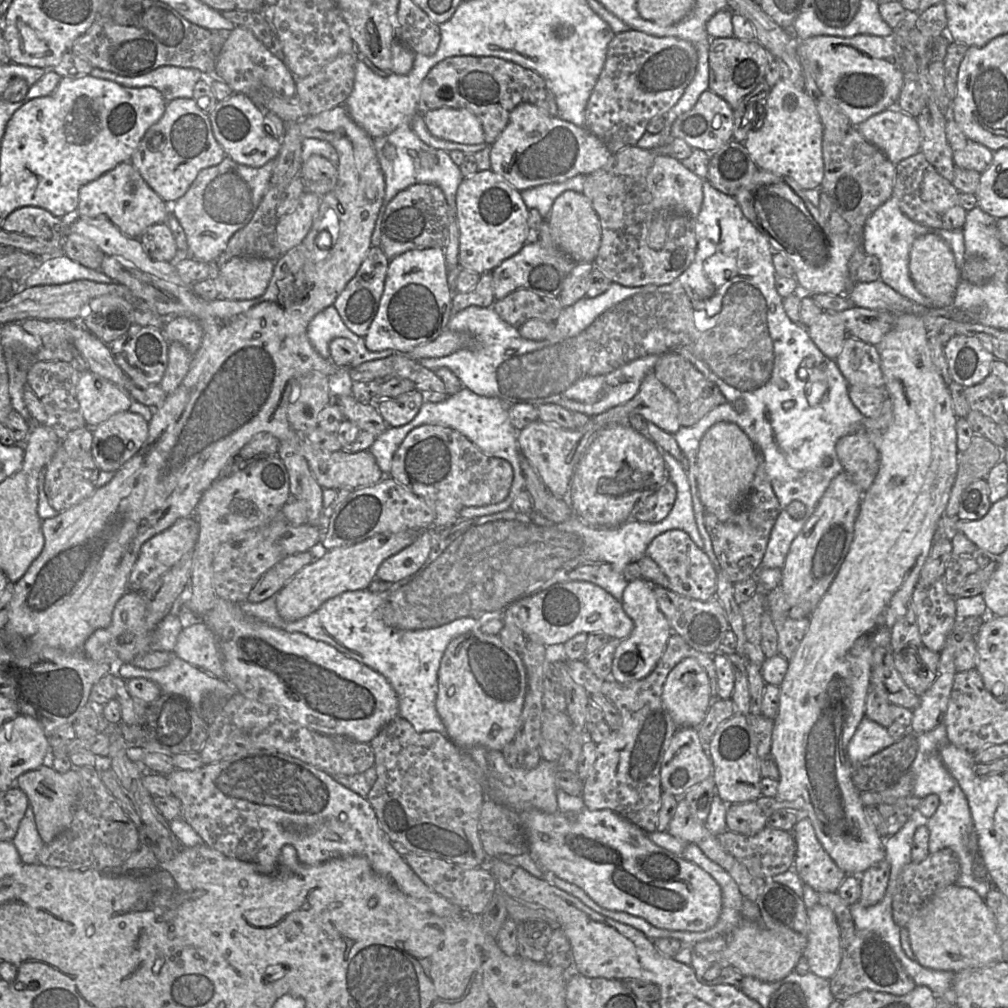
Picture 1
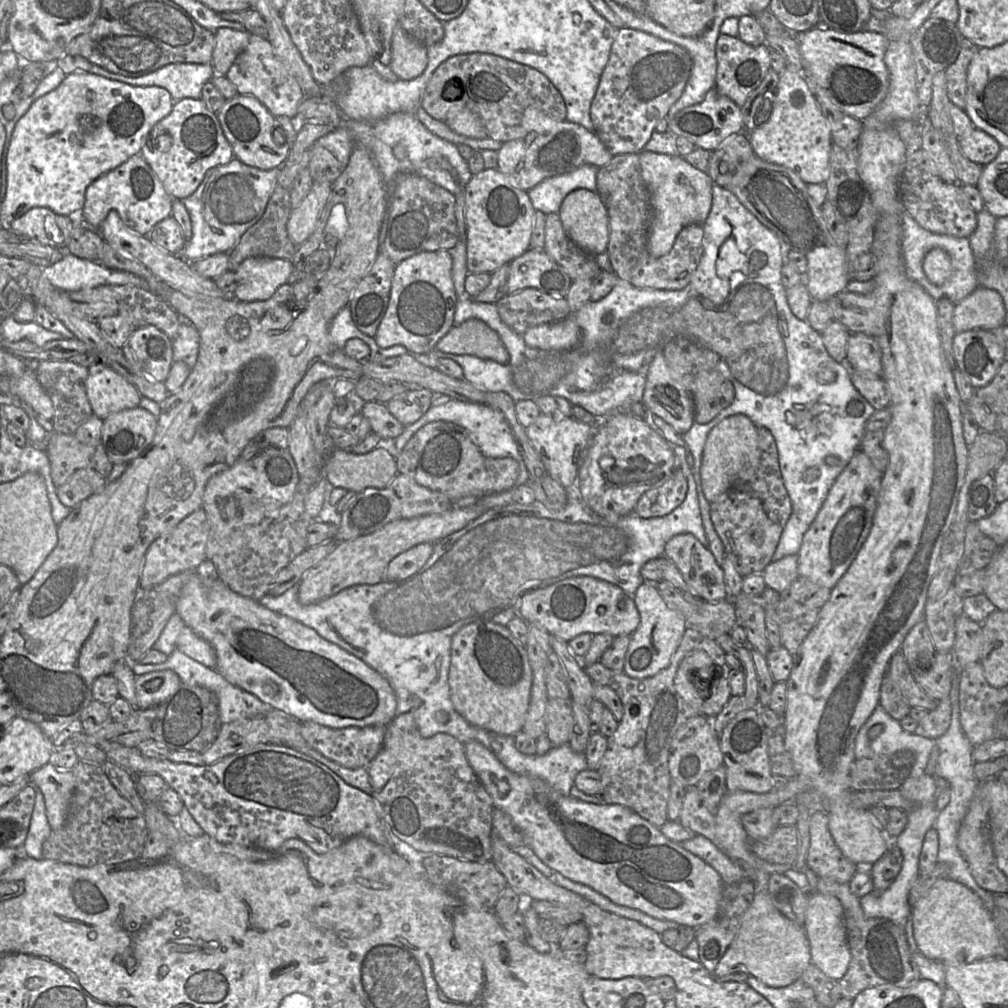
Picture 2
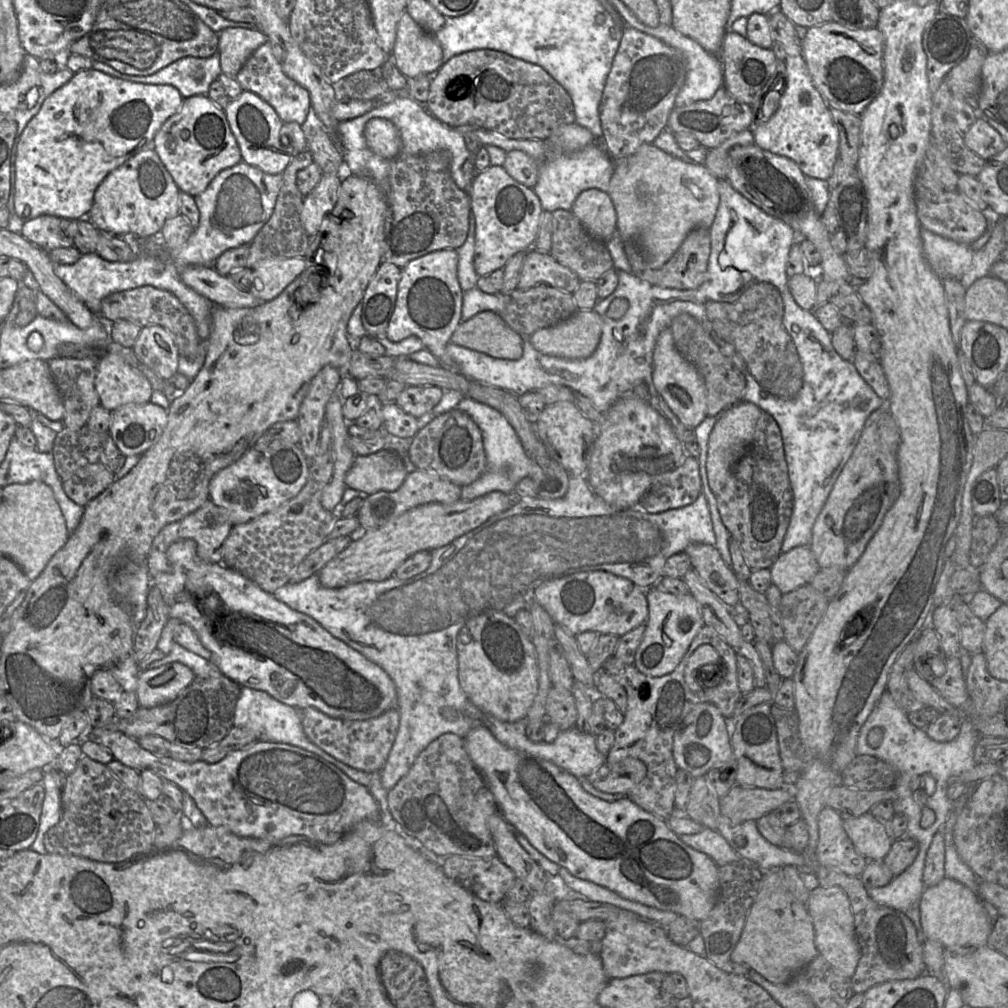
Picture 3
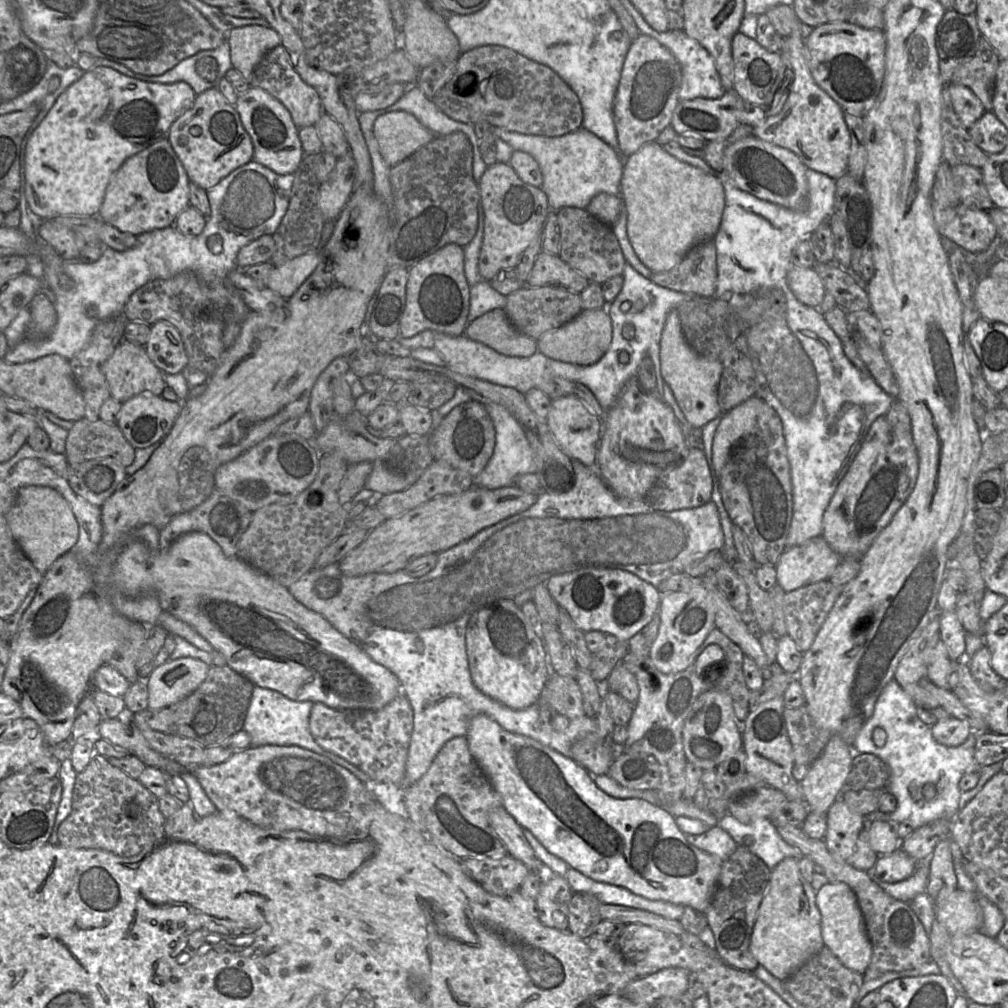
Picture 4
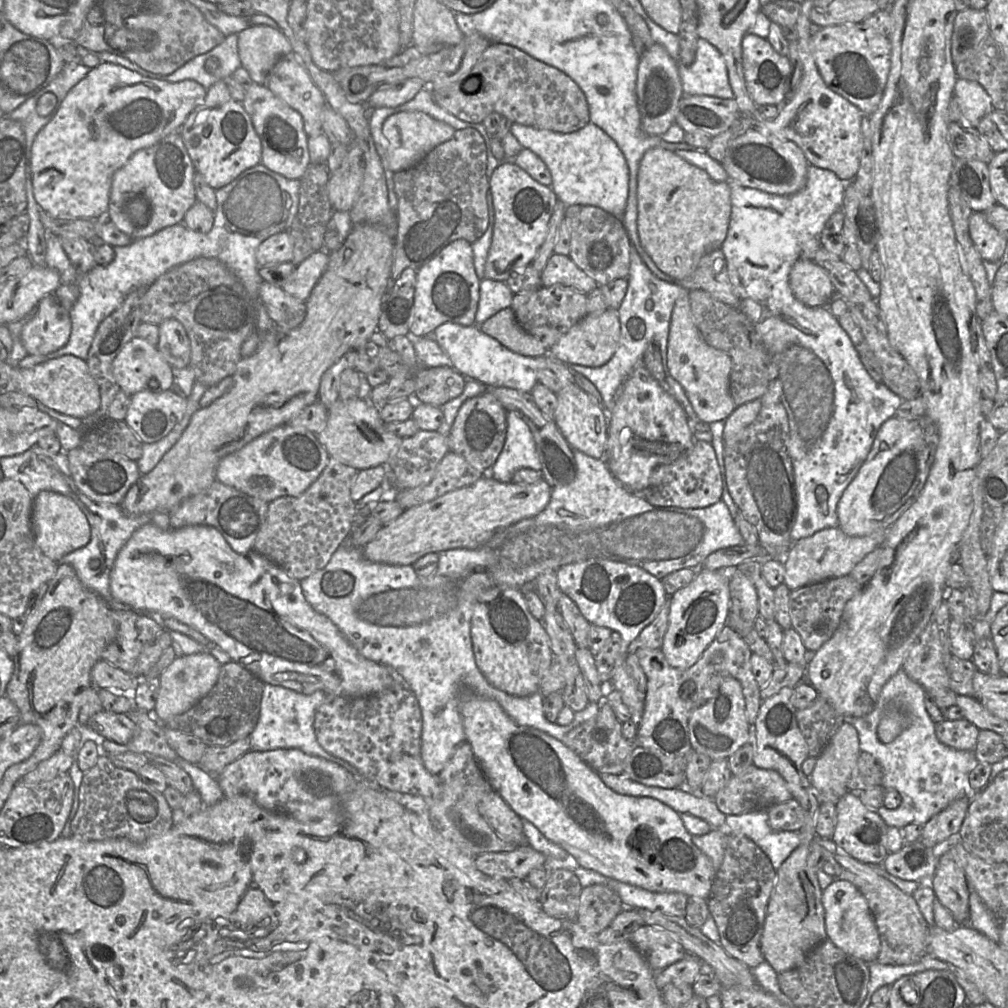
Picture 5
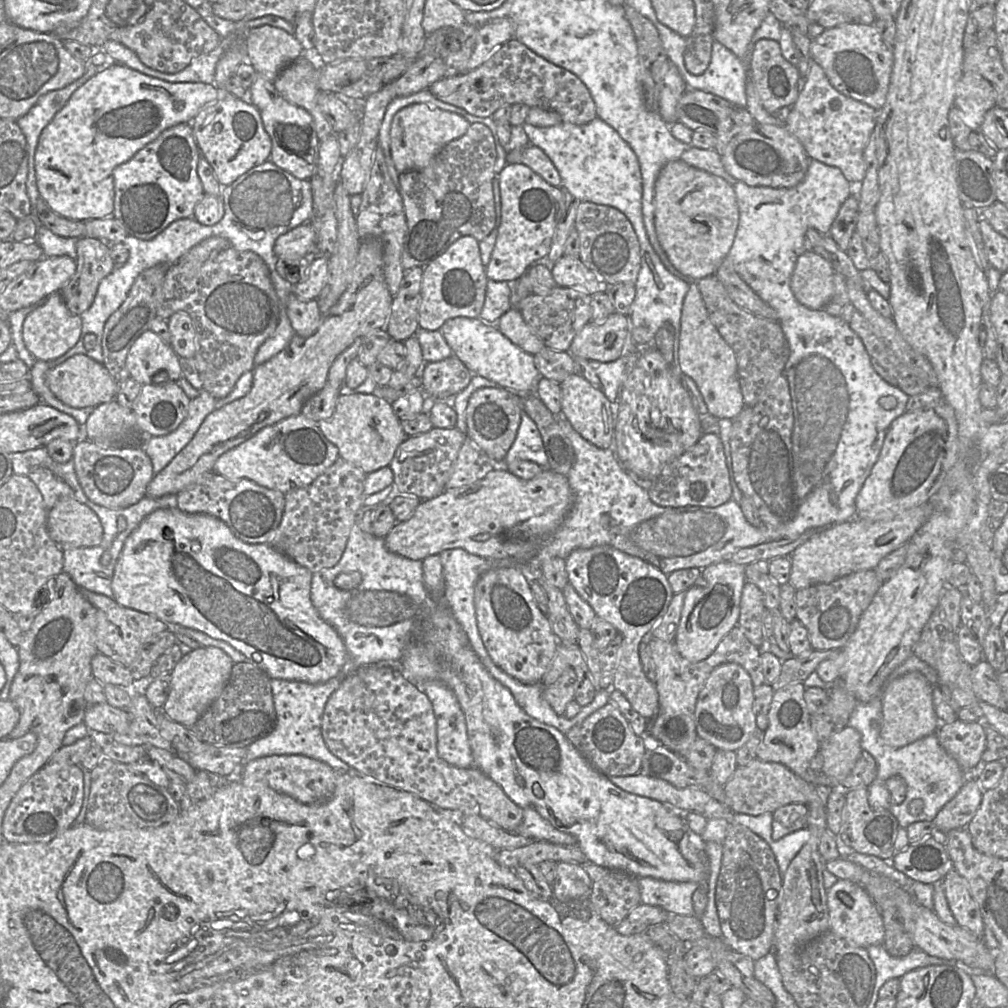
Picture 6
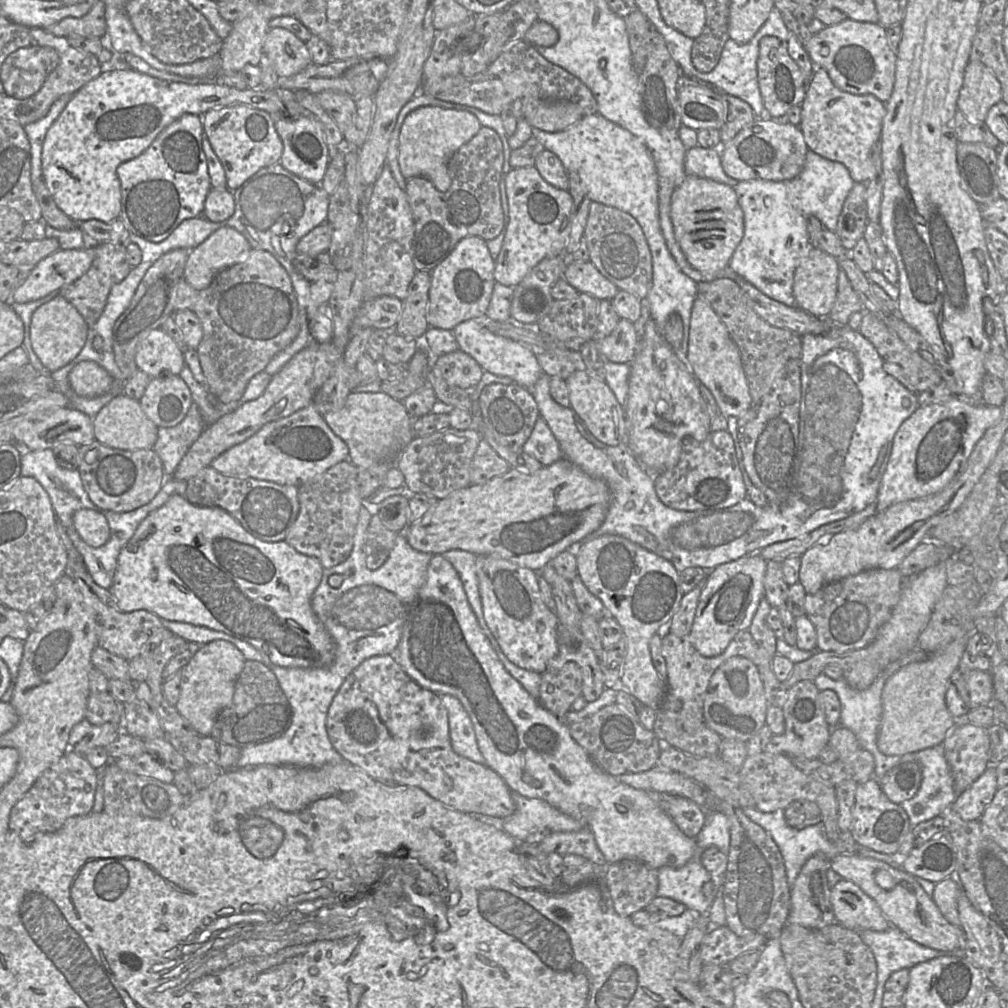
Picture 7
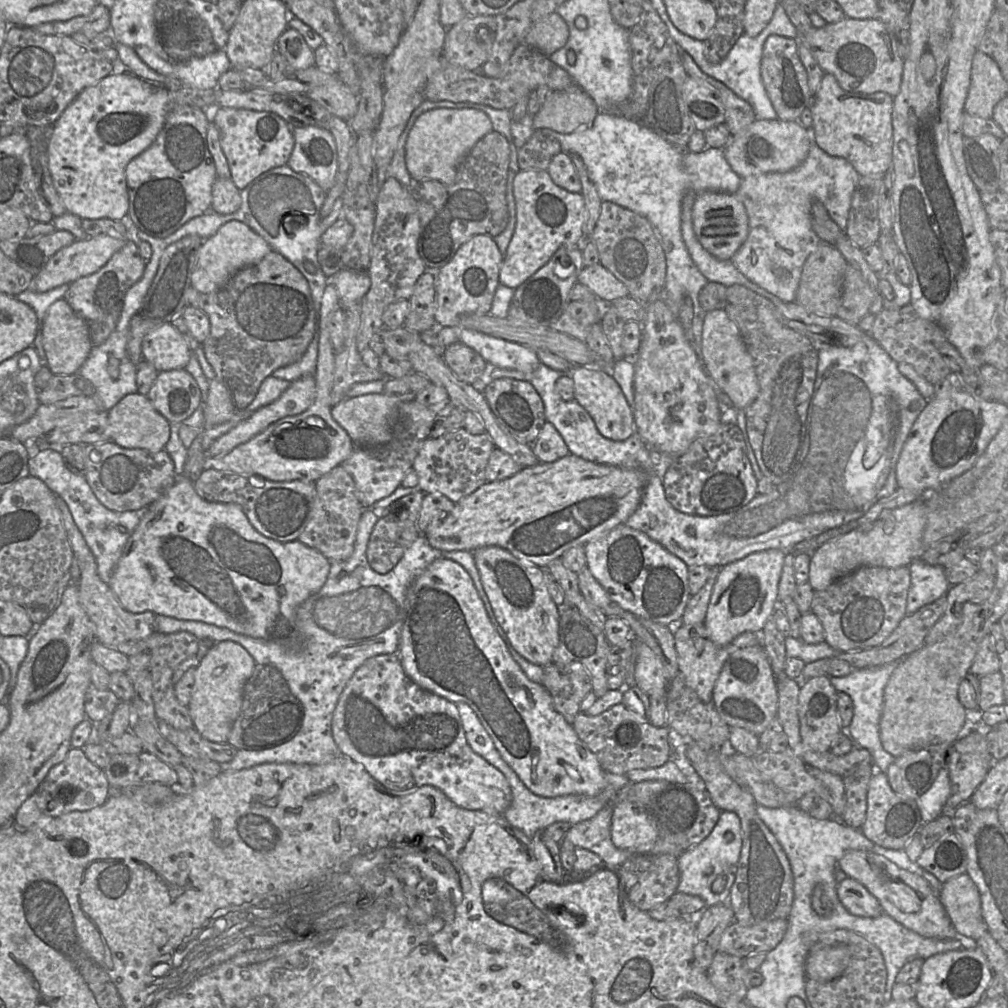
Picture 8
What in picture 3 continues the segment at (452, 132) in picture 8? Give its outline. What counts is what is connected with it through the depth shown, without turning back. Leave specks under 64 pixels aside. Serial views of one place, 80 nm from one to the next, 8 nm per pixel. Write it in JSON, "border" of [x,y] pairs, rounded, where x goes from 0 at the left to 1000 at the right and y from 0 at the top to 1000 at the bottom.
{"border":[[[381,117],[367,119],[361,128],[365,146],[375,155],[392,159],[398,150],[398,136],[393,125]]]}

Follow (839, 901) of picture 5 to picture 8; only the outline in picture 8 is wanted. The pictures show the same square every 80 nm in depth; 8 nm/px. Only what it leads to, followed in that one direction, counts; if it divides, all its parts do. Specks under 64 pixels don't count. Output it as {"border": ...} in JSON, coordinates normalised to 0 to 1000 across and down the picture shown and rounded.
{"border":[[[844,870],[831,876],[830,889],[840,904],[848,909],[871,910],[876,905],[869,890]]]}

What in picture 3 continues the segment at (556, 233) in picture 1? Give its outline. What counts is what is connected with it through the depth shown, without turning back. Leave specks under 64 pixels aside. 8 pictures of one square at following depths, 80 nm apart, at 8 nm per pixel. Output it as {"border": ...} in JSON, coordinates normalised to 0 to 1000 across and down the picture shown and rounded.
{"border":[[[582,188],[571,196],[566,210],[590,237],[601,240],[612,227],[612,211],[606,195],[593,188]]]}

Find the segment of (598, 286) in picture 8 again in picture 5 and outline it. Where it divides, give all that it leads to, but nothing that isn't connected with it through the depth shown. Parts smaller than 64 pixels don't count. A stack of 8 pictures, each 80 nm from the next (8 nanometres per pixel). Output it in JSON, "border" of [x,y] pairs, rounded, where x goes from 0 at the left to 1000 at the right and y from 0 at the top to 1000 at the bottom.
{"border":[[[549,252],[537,269],[538,285],[559,283],[583,292],[593,282],[563,254]]]}

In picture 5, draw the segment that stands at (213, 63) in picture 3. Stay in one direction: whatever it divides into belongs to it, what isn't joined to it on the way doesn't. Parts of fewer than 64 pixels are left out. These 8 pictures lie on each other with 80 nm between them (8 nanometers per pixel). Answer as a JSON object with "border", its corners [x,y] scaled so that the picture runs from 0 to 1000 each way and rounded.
{"border":[[[233,33],[223,36],[216,46],[192,57],[168,74],[148,71],[128,59],[108,52],[100,52],[96,55],[100,62],[120,64],[147,77],[166,81],[191,79],[204,88],[217,79],[229,76],[231,71],[239,65],[236,53],[236,34]]]}

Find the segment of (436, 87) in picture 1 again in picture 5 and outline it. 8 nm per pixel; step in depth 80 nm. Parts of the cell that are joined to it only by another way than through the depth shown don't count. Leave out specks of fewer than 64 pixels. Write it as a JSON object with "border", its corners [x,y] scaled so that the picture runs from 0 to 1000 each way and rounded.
{"border":[[[487,43],[465,71],[429,94],[444,112],[465,122],[477,122],[492,111],[508,123],[563,133],[585,121],[580,93],[567,77],[500,43]]]}

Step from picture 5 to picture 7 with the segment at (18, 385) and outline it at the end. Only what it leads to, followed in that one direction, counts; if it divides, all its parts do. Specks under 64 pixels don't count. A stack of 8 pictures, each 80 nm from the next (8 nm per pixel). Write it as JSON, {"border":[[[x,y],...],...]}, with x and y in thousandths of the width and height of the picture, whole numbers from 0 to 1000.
{"border":[[[79,358],[68,370],[72,389],[81,394],[93,394],[109,387],[113,375],[93,358]]]}

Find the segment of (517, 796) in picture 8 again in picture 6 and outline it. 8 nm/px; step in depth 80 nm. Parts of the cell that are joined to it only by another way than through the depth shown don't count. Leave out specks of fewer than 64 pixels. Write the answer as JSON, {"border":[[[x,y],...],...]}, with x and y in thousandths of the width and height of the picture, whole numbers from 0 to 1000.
{"border":[[[528,801],[518,803],[518,814],[509,825],[529,834],[543,834],[561,838],[571,837],[569,829],[551,821]]]}

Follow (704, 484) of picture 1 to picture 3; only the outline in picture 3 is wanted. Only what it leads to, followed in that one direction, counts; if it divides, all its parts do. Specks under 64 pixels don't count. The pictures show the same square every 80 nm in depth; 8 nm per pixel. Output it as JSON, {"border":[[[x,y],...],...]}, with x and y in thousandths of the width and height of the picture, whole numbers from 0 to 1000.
{"border":[[[734,398],[720,406],[718,413],[708,422],[702,438],[700,468],[702,481],[709,492],[717,485],[725,464],[744,445],[755,409],[748,400]]]}

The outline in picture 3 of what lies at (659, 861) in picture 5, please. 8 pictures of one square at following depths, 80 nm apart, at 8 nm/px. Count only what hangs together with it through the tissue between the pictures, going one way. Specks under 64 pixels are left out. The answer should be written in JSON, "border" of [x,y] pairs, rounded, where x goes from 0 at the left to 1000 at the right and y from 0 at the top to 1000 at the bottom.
{"border":[[[473,720],[465,725],[460,732],[462,745],[470,760],[476,766],[483,781],[490,790],[493,805],[509,820],[509,822],[521,829],[526,837],[537,847],[556,860],[563,862],[568,869],[586,874],[590,877],[603,881],[611,885],[618,891],[634,895],[659,904],[666,904],[673,908],[680,909],[688,913],[697,914],[708,900],[713,884],[713,860],[700,847],[688,842],[676,834],[675,829],[671,828],[662,819],[662,813],[656,813],[634,801],[622,791],[611,795],[603,796],[581,786],[575,774],[554,761],[549,756],[537,751],[528,749],[522,745],[512,744],[497,738],[489,728],[480,720]]]}

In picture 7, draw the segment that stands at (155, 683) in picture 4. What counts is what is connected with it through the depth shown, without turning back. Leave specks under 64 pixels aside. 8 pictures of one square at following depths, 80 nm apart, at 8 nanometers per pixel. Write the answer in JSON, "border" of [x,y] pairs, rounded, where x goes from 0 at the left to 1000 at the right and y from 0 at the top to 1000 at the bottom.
{"border":[[[213,635],[199,640],[180,666],[180,687],[175,703],[199,729],[208,730],[217,706],[230,696],[234,676],[244,654],[228,637]]]}

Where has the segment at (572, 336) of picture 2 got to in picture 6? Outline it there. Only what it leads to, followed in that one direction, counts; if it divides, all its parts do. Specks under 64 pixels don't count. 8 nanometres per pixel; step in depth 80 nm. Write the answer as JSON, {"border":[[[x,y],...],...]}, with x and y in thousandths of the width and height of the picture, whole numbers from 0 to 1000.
{"border":[[[609,310],[596,320],[582,320],[569,334],[563,349],[569,355],[588,359],[612,357],[619,350],[624,327],[623,313]]]}

